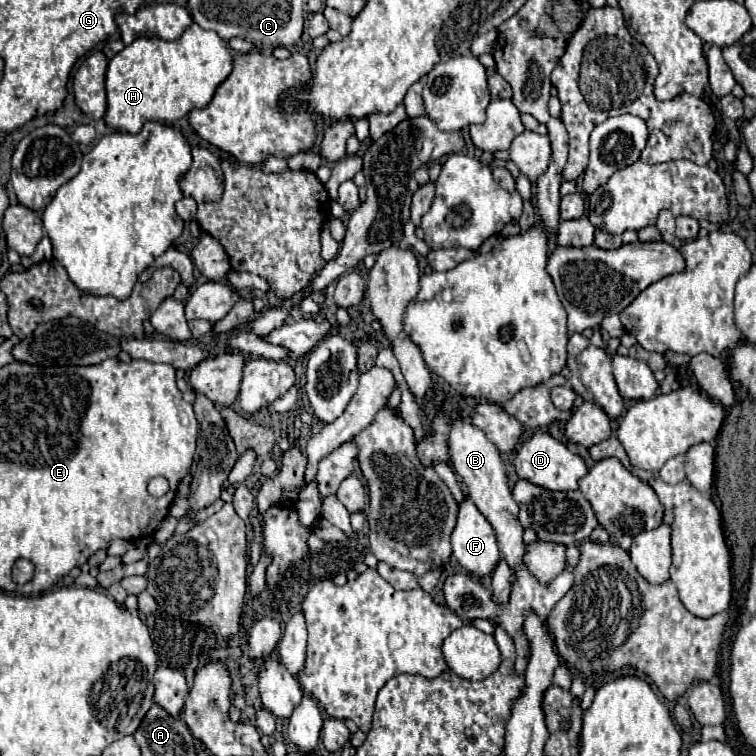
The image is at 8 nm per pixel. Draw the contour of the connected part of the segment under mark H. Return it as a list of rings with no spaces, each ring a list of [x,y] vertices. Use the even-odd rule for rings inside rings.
[[[192,23],[184,31],[184,35],[176,41],[164,41],[158,37],[138,37],[132,45],[116,53],[108,63],[108,71],[106,71],[108,107],[106,107],[104,121],[108,127],[114,127],[130,135],[136,135],[138,131],[142,131],[142,125],[146,121],[172,123],[188,115],[192,109],[206,107],[214,97],[216,87],[230,75],[230,71],[232,71],[232,57],[228,53],[226,43],[214,31],[202,29],[196,23]]]

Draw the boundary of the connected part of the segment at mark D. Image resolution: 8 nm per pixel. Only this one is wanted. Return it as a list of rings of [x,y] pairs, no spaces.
[[[536,433],[528,441],[524,441],[516,451],[514,467],[520,479],[528,479],[550,491],[574,491],[578,489],[578,479],[588,473],[588,467],[584,465],[582,457],[572,455],[566,445],[562,445],[548,433]]]

